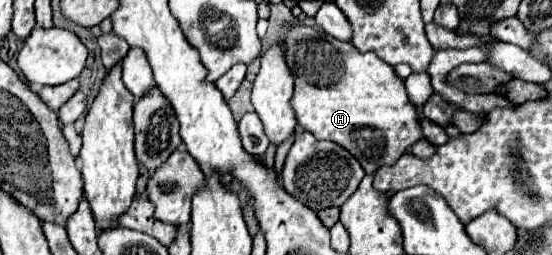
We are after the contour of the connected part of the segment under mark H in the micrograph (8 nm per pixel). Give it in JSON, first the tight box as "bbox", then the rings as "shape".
{"bbox":[281,24,423,174],"shape":[[[283,24],[281,34],[285,62],[295,78],[291,108],[297,114],[297,122],[317,140],[329,140],[343,146],[361,162],[363,170],[371,174],[381,164],[393,164],[407,148],[423,138],[417,108],[409,102],[403,80],[395,74],[393,66],[377,58],[375,52],[361,54],[353,44],[341,44],[333,36],[303,24]]]}

